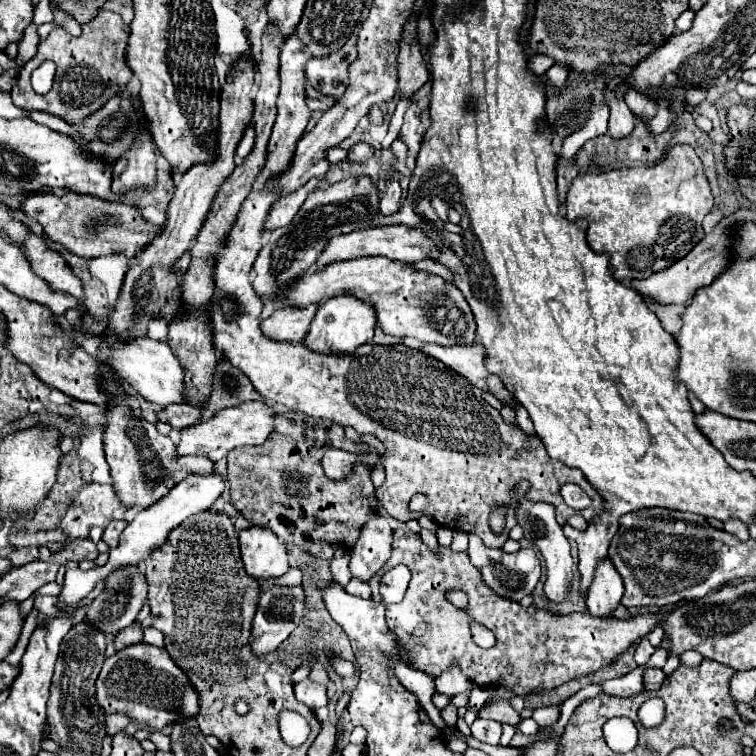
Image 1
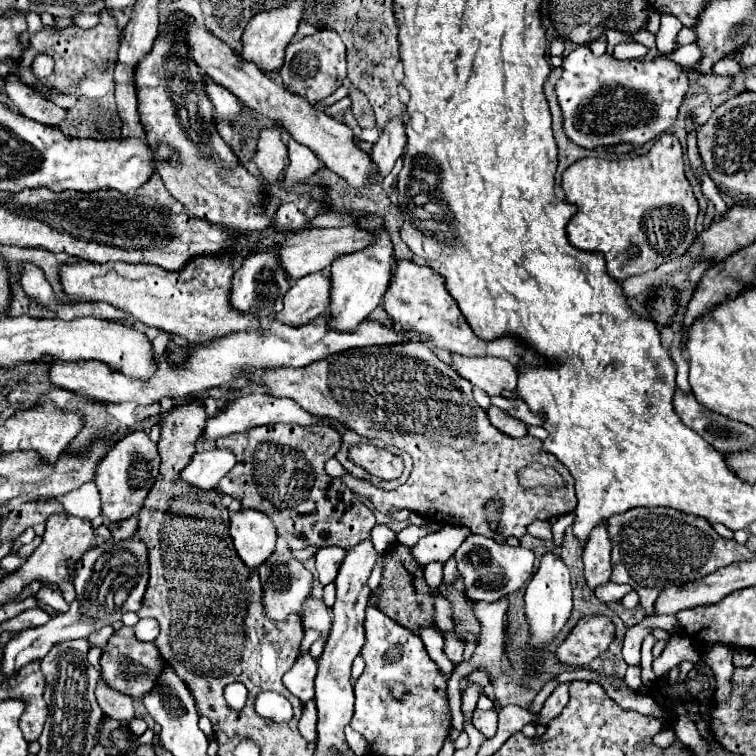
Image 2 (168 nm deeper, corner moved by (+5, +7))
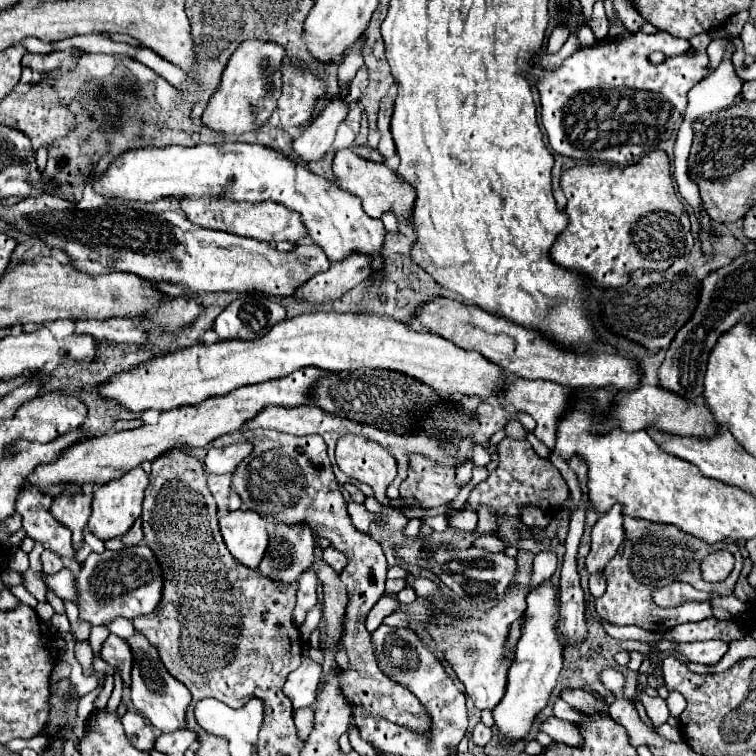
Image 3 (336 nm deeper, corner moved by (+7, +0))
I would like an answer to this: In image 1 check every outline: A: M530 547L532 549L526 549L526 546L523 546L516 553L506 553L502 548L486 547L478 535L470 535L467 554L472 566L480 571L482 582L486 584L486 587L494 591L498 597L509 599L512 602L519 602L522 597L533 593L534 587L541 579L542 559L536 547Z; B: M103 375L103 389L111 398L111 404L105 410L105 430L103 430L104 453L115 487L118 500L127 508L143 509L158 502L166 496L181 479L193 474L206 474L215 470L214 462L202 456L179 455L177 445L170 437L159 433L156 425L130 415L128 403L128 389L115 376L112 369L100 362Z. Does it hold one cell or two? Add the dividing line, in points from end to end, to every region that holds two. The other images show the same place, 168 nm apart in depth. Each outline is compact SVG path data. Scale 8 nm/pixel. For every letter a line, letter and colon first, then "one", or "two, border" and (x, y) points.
A: one
B: one

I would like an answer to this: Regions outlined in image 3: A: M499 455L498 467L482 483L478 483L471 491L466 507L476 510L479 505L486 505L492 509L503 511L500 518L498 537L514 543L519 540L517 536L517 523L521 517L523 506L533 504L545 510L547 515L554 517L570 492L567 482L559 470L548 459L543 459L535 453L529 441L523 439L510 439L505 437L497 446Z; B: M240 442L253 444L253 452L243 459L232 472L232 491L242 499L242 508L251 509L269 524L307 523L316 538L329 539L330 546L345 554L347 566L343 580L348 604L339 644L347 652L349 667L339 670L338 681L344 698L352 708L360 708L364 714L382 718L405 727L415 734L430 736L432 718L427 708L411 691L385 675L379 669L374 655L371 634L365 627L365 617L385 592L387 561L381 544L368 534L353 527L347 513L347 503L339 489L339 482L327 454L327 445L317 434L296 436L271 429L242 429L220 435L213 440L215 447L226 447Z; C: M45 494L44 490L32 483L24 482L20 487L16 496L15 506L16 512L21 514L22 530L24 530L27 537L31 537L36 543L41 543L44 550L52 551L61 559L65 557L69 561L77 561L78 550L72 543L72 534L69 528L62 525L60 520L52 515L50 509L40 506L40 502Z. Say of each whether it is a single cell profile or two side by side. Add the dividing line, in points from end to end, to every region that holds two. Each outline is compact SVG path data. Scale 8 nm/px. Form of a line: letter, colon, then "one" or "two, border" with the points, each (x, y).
A: one
B: one
C: one

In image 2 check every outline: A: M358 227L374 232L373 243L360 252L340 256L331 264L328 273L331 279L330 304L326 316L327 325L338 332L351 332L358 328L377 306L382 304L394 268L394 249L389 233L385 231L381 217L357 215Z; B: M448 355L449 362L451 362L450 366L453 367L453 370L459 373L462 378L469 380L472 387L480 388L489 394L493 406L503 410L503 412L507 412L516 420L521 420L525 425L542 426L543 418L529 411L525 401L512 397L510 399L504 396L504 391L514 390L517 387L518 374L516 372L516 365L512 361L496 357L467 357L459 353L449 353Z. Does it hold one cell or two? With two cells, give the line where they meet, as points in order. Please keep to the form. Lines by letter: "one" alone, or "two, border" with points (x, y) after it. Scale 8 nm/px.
A: one
B: one

